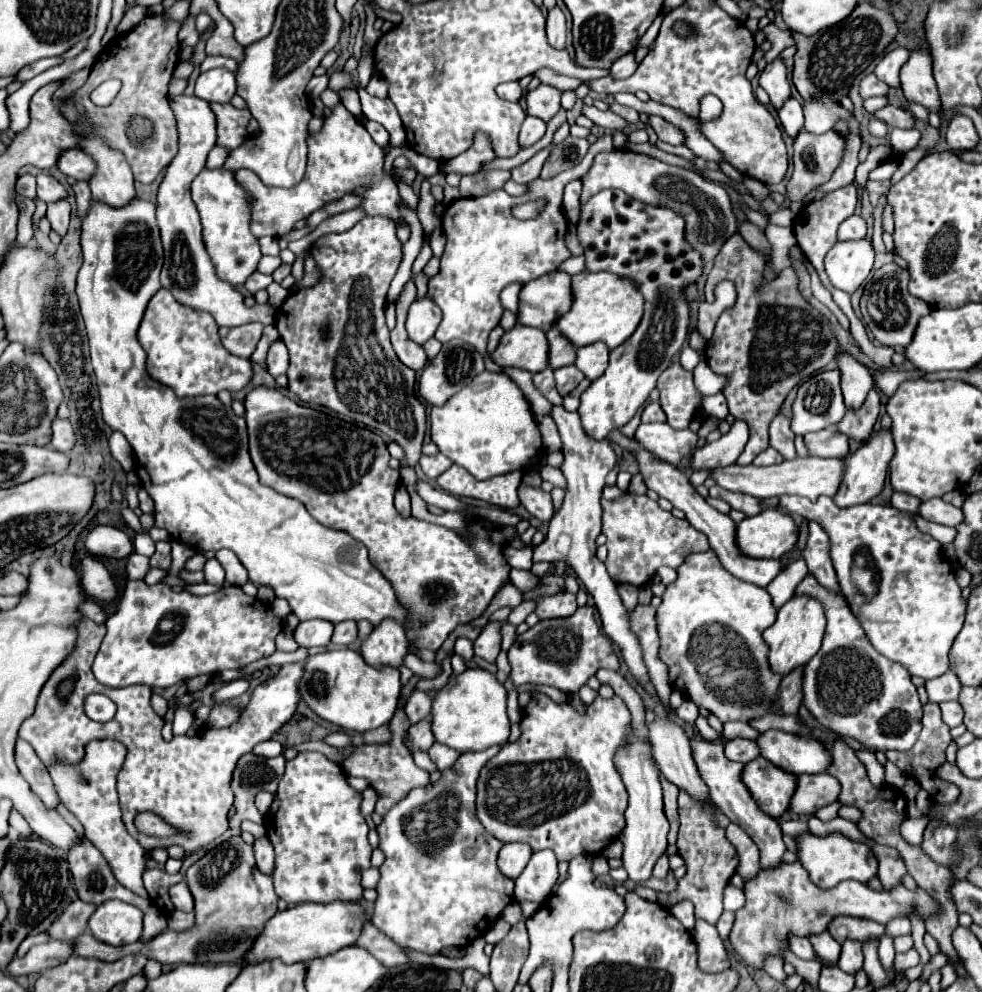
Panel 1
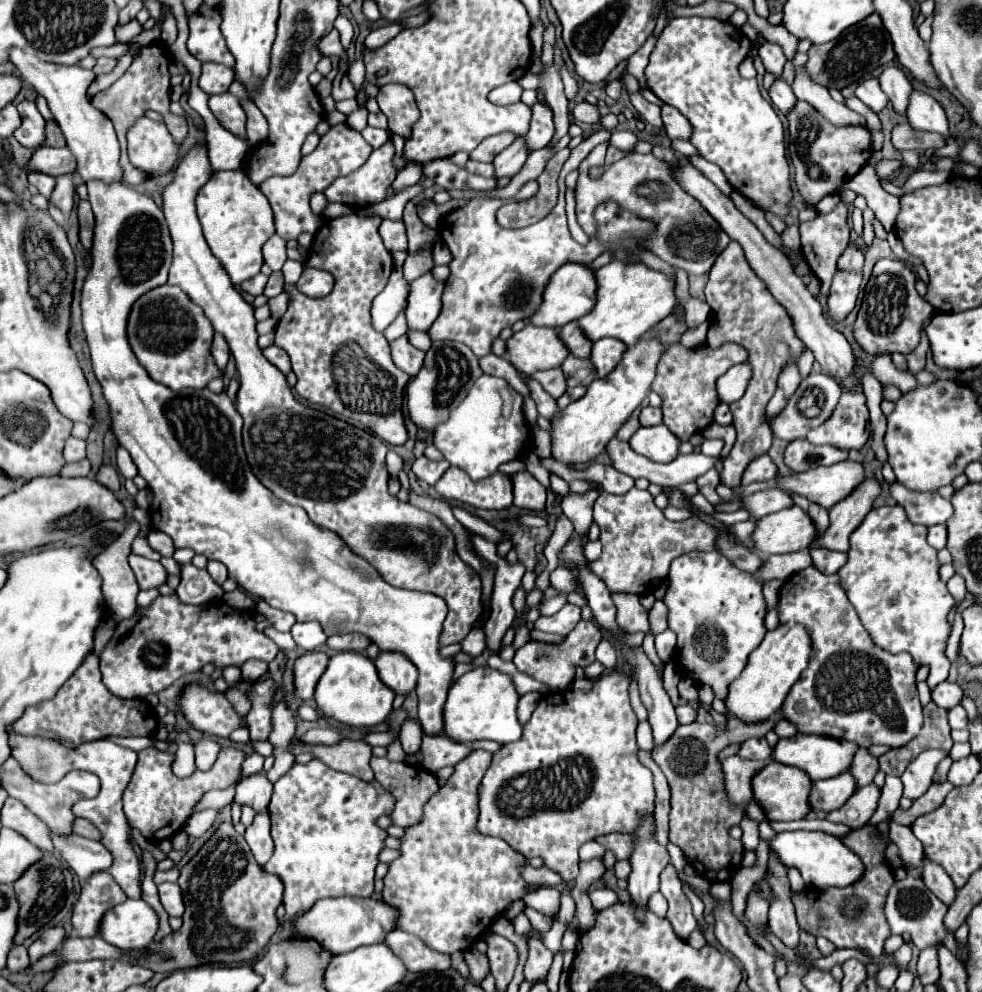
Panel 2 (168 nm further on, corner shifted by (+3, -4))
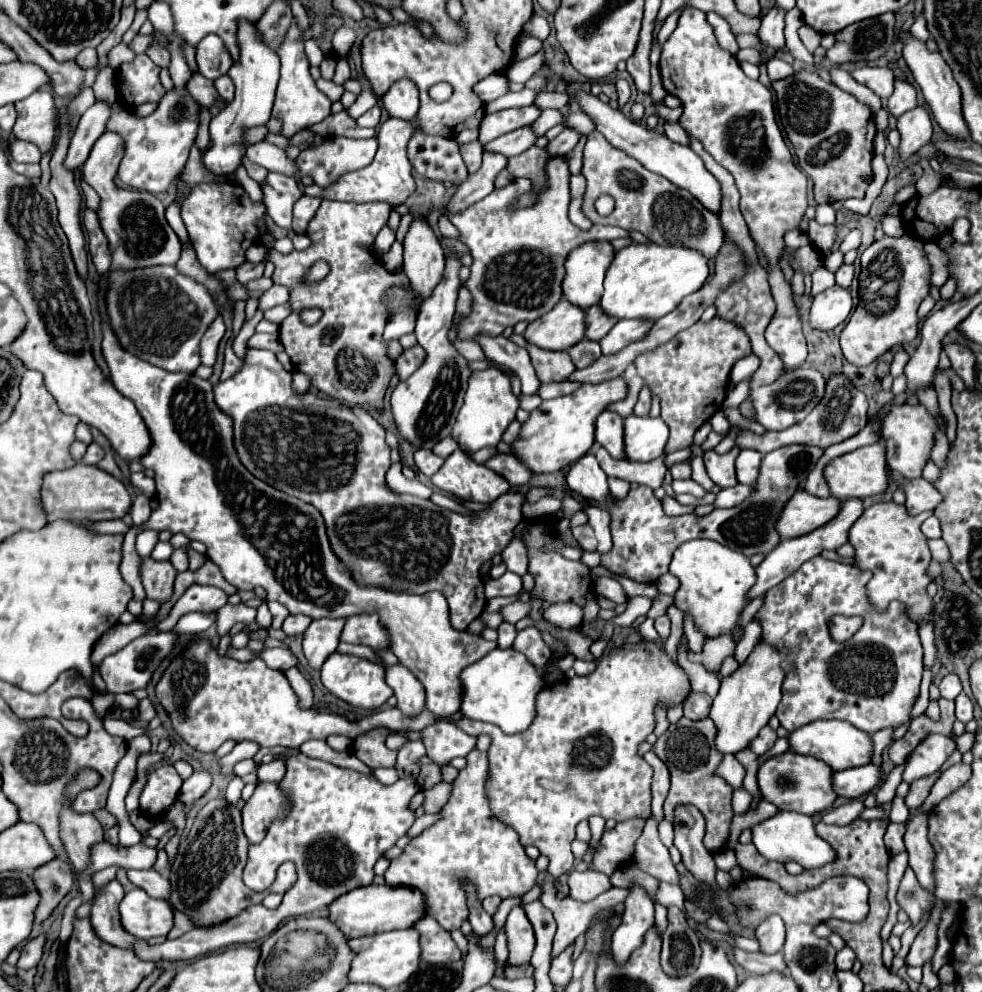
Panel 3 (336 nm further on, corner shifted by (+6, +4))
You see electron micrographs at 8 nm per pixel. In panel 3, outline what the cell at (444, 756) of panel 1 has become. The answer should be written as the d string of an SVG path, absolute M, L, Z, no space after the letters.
M441 720L433 726L427 726L421 732L427 748L427 756L433 758L433 762L439 766L451 762L457 756L467 756L477 744L475 736L465 734L455 724L453 726L447 726L447 724L453 724L453 722Z

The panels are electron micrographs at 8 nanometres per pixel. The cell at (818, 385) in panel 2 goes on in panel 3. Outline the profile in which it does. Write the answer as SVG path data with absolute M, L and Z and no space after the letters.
M813 368L785 370L775 382L749 392L755 410L755 422L759 422L765 430L785 430L801 422L817 406L817 402L823 398L823 390L825 378L817 370Z

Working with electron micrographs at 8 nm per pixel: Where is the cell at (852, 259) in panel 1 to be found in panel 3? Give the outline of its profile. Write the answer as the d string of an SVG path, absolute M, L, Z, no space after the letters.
M833 286L813 298L809 324L815 330L833 330L835 326L843 324L851 314L853 302L849 290L841 286Z

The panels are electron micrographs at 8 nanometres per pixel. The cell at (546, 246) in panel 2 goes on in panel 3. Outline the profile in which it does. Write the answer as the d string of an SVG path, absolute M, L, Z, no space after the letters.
M555 156L555 158L547 160L545 178L547 178L547 182L537 192L533 206L515 206L519 196L533 190L533 184L529 178L515 178L505 188L495 188L489 196L485 196L477 204L469 206L465 212L449 216L449 220L461 232L461 242L465 242L469 246L471 256L473 256L471 276L465 282L465 286L473 294L473 312L467 318L463 318L463 322L459 324L461 340L471 340L475 334L499 336L507 326L513 328L517 322L533 322L535 318L541 318L541 314L547 314L547 310L551 310L563 298L561 282L565 278L565 260L573 248L577 248L585 242L593 242L593 240L611 242L615 238L629 236L629 232L619 226L593 226L591 230L583 232L569 220L567 208L571 202L571 194L569 194L571 174L567 168L567 160L563 156Z

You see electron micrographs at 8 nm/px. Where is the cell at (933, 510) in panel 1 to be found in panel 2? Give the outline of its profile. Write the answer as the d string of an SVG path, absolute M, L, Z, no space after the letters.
M902 484L890 486L892 498L906 510L910 522L924 524L924 526L936 526L944 524L952 514L954 508L950 500L944 500L938 492L912 492L906 490Z

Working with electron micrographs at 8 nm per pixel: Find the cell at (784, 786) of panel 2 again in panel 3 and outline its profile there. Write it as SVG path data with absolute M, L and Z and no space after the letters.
M787 750L775 758L767 758L767 762L763 762L759 766L757 782L759 782L759 790L761 790L763 798L769 800L771 804L775 804L779 810L813 816L813 814L823 812L825 808L829 808L837 798L837 794L831 786L831 774L833 774L833 770L825 762L821 762L813 756L803 756L793 750Z

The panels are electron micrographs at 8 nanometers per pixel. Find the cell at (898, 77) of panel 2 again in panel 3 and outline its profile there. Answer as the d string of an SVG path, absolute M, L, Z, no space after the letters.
M895 82L895 92L887 102L887 110L891 116L899 118L903 116L907 110L913 110L917 106L917 96L915 96L915 88L907 82Z

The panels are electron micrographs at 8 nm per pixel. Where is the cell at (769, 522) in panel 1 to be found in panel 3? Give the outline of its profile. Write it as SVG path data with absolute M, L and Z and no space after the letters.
M797 490L795 496L787 502L777 522L781 538L797 538L807 532L813 532L833 520L841 510L839 498L815 498L805 490Z

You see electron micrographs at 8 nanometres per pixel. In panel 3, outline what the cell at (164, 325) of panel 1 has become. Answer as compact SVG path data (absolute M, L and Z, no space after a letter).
M151 266L143 270L115 270L107 278L107 292L105 292L105 304L107 304L107 316L113 334L117 336L117 342L131 352L133 356L155 364L169 372L195 372L199 362L199 340L209 328L209 324L219 314L209 290L195 282L193 278L187 278L181 274L175 266Z

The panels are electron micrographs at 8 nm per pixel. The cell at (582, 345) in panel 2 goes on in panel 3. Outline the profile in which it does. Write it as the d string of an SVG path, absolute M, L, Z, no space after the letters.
M599 306L587 308L587 330L585 330L587 340L603 338L603 334L607 334L607 330L611 330L611 326L615 326L615 322L611 322L611 318L607 318L607 314L603 314L603 310L599 310Z

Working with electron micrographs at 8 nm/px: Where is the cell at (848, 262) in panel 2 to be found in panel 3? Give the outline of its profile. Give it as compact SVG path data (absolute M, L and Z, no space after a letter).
M843 264L843 266L837 270L835 278L837 278L837 284L839 284L839 286L843 286L845 290L849 290L851 280L853 280L853 266L845 266L845 264Z

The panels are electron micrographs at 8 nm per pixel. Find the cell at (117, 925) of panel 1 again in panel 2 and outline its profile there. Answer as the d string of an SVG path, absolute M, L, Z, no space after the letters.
M126 900L104 914L98 936L122 950L140 950L154 940L156 930L156 912L144 900Z

